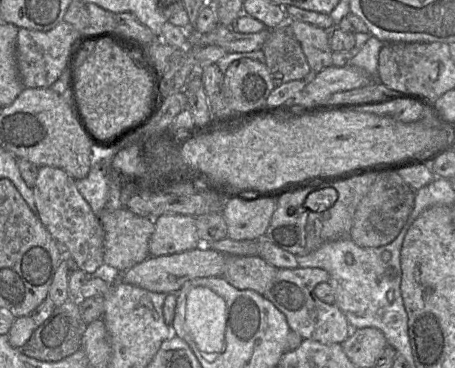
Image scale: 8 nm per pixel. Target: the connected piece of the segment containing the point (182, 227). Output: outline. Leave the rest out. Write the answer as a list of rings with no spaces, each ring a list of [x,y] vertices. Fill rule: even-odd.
[[[181,214],[155,218],[154,232],[149,241],[150,256],[172,255],[203,246],[198,237],[195,219]]]

